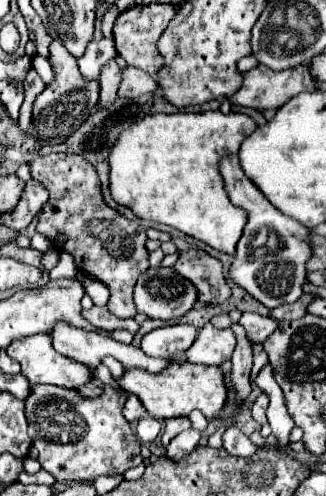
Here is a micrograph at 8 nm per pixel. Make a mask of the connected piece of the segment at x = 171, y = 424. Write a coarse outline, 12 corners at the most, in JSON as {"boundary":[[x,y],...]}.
{"boundary":[[187,416],[165,420],[161,436],[167,446],[179,432],[191,426]]}

